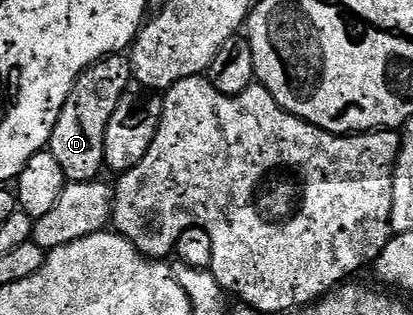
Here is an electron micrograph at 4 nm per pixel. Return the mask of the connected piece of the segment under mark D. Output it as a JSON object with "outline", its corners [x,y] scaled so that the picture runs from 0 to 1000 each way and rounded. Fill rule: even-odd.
{"outline":[[[300,168],[252,178],[235,200],[211,213],[184,251],[114,463],[131,511],[150,524],[150,549],[165,581],[225,578],[240,559],[232,552],[254,540],[257,397],[266,397],[266,371],[276,371],[276,346],[286,346],[291,317],[312,298],[310,263],[320,260],[320,190]]]}

